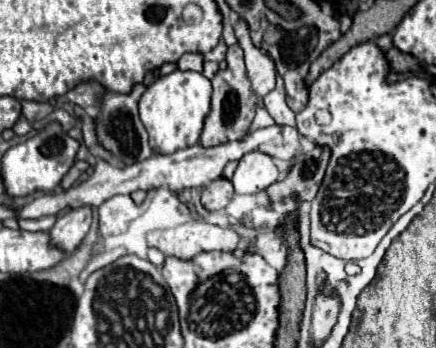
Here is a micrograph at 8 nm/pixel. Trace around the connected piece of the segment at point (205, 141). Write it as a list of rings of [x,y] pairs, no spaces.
[[[235,44],[227,50],[227,68],[219,70],[213,78],[213,98],[211,98],[211,110],[205,118],[203,124],[203,132],[199,138],[199,144],[203,148],[211,148],[211,146],[219,146],[219,144],[227,144],[227,142],[235,142],[241,140],[247,132],[249,126],[255,118],[255,110],[257,110],[257,94],[251,88],[251,82],[247,78],[245,72],[245,64],[243,64],[243,50]]]

